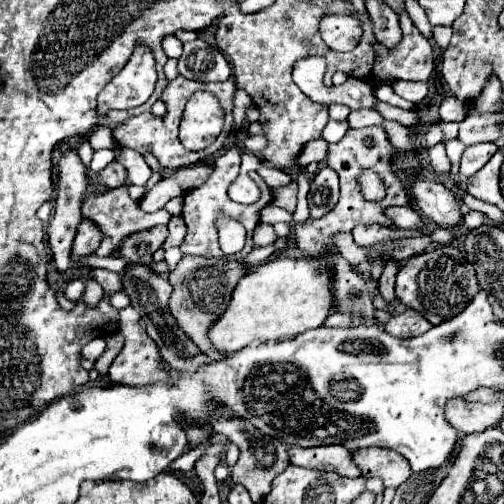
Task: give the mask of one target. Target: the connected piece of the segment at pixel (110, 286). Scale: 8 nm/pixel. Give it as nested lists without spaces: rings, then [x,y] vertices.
[[[92,269],[92,277],[102,285],[106,295],[112,295],[116,291],[124,291],[122,277],[118,273],[112,273],[112,271],[106,271],[106,269]]]

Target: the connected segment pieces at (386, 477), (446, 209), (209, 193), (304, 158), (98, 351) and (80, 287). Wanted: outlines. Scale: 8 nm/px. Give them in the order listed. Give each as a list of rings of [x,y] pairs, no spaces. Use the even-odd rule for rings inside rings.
[[[362,447],[352,451],[352,459],[364,477],[380,477],[386,487],[398,487],[410,477],[408,461],[384,447]]]
[[[432,179],[414,181],[412,183],[412,197],[416,199],[416,207],[432,219],[438,227],[456,229],[464,221],[464,213],[454,197],[452,191],[448,191],[442,183],[436,183]]]
[[[238,145],[226,149],[224,155],[220,155],[220,157],[216,159],[216,163],[214,163],[214,171],[212,171],[212,175],[208,177],[208,181],[202,183],[200,187],[188,191],[188,193],[184,195],[182,217],[184,217],[186,225],[188,225],[188,231],[186,231],[186,237],[184,237],[182,245],[180,245],[182,253],[204,255],[204,257],[224,257],[224,253],[222,253],[220,247],[218,247],[218,231],[216,231],[216,225],[214,225],[216,215],[218,215],[220,211],[232,215],[234,219],[238,219],[240,223],[244,223],[244,227],[248,229],[248,239],[246,239],[244,249],[242,249],[240,253],[236,253],[236,255],[230,255],[228,259],[236,259],[236,261],[240,259],[240,261],[242,261],[242,259],[252,251],[252,247],[254,247],[252,233],[254,233],[254,227],[258,225],[258,213],[260,213],[262,207],[266,207],[266,205],[272,201],[272,191],[270,191],[270,187],[262,181],[262,177],[260,177],[256,171],[250,171],[250,177],[252,177],[252,179],[256,181],[256,185],[260,187],[262,197],[260,197],[254,205],[240,205],[240,203],[234,203],[234,201],[228,199],[228,193],[226,193],[226,191],[228,191],[230,183],[232,183],[232,181],[238,177],[238,173],[240,173],[240,153],[242,153],[242,149],[240,149]]]
[[[316,139],[316,141],[310,141],[306,143],[306,147],[302,149],[298,161],[302,167],[310,165],[310,163],[322,163],[326,161],[326,151],[328,151],[328,143],[324,139]]]
[[[96,337],[94,341],[90,341],[90,343],[82,349],[82,357],[84,357],[84,359],[90,359],[90,361],[96,361],[96,359],[104,353],[104,349],[106,349],[106,339]]]
[[[80,279],[70,281],[68,287],[66,287],[66,291],[64,291],[64,295],[66,295],[70,301],[78,301],[78,299],[82,297],[82,293],[84,293],[84,283],[82,283]]]

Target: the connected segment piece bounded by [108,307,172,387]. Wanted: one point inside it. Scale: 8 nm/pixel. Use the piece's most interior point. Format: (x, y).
(139, 363)

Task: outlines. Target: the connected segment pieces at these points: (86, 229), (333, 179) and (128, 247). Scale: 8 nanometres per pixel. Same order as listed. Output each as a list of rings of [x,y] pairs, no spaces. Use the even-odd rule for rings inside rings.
[[[84,219],[78,225],[78,233],[76,233],[76,239],[74,239],[74,245],[72,245],[72,261],[76,263],[82,257],[92,255],[98,249],[100,239],[102,239],[100,229],[96,229],[96,225],[92,221]]]
[[[322,167],[320,173],[310,183],[310,193],[308,193],[310,217],[320,219],[328,215],[336,207],[338,195],[340,195],[338,175],[330,167]]]
[[[164,225],[132,233],[130,237],[126,237],[122,241],[122,245],[118,247],[118,253],[132,263],[148,265],[152,261],[152,255],[156,253],[156,249],[162,247],[166,235],[168,235],[168,229]]]

